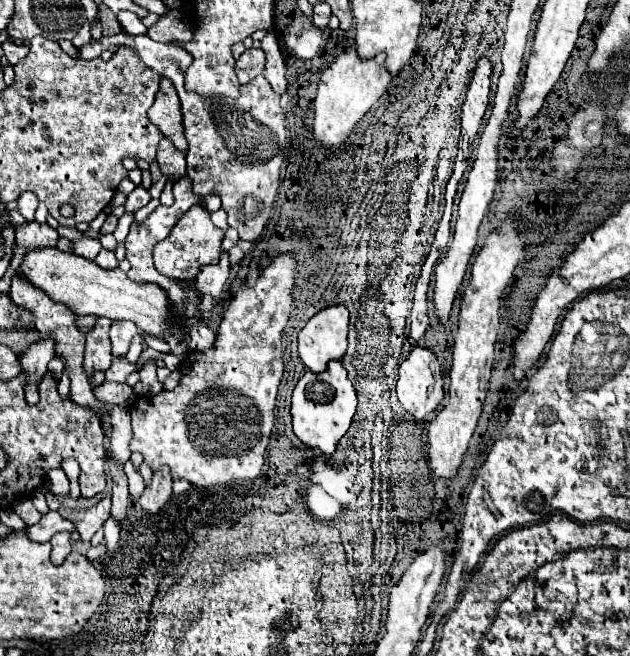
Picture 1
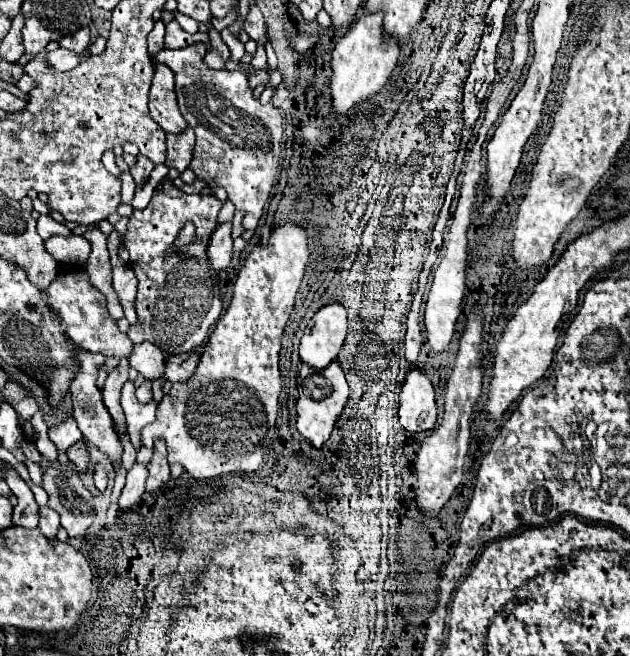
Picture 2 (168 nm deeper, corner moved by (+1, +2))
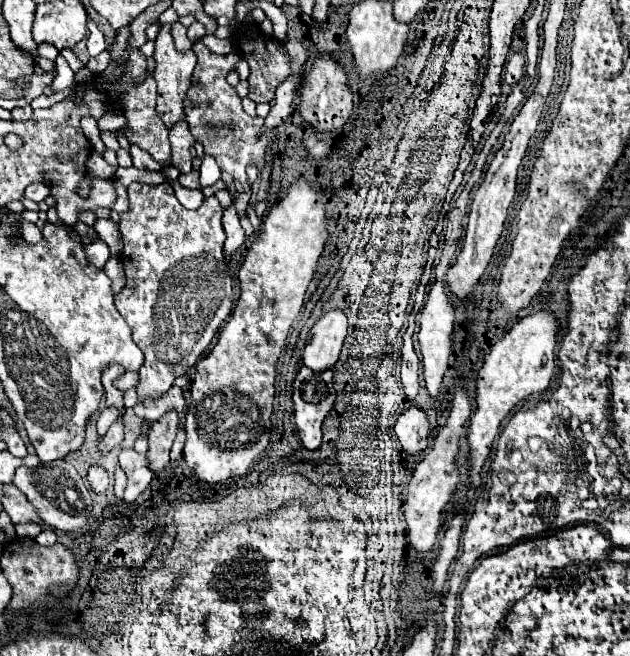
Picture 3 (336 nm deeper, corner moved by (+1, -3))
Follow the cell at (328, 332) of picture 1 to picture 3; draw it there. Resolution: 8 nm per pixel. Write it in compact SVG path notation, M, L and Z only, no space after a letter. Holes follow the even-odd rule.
M332 310L324 314L310 330L312 340L304 348L302 362L314 372L332 368L340 356L346 338L346 328L348 328L348 320L344 312Z

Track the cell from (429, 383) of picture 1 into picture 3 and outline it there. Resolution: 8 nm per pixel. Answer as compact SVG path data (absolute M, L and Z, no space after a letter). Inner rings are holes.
M412 406L398 418L394 432L396 432L402 448L408 454L418 454L418 452L426 450L426 446L428 446L430 424L428 424L426 414L420 408Z

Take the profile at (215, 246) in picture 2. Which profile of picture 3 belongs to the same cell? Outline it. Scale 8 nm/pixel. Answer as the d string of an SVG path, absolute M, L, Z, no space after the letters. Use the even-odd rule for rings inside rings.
M230 204L226 210L224 210L224 216L222 216L222 226L224 226L224 232L226 232L226 244L224 244L224 252L226 254L232 254L236 248L240 248L246 240L244 236L244 230L240 226L240 220L238 220L238 214L236 214L236 208L234 204Z

